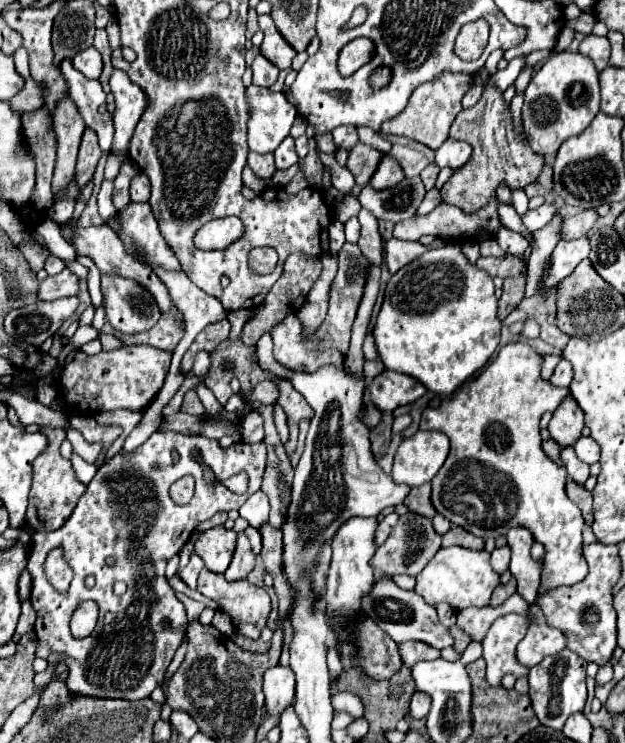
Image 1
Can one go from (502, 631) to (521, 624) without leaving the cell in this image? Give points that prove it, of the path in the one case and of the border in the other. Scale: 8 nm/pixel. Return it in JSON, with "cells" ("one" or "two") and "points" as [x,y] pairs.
{"cells":"one","points":[[512,627]]}

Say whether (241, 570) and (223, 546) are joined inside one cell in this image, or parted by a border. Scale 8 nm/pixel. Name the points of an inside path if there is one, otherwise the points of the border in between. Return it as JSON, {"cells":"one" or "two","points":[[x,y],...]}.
{"cells":"two","points":[[224,574],[225,570],[227,570],[227,568],[229,567],[229,564],[231,563],[234,554],[234,547],[236,547],[236,533]]}

